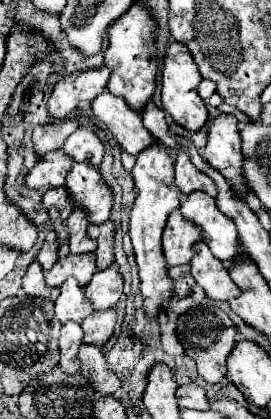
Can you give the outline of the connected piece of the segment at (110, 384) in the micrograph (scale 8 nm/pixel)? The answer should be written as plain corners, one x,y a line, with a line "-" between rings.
81,345
79,349
79,361
81,361
81,373
87,377
95,391
101,395
113,395
119,389
119,379
111,373
103,353
95,345

